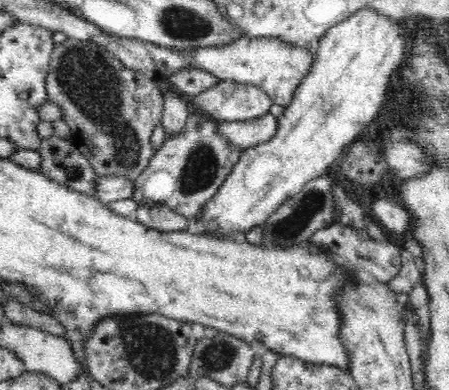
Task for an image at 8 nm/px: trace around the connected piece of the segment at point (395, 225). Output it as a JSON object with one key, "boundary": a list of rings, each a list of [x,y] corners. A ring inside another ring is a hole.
{"boundary":[[[375,198],[371,202],[370,218],[378,223],[385,230],[397,234],[411,228],[412,218],[409,211],[396,202],[391,202],[389,198]]]}

